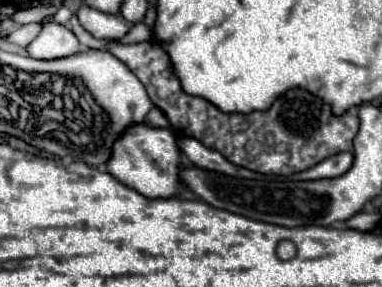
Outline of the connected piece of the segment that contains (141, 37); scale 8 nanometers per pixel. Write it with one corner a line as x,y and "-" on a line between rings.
136,23
132,25
132,31
122,39
122,43
142,43
146,39
150,39
150,29
142,23

